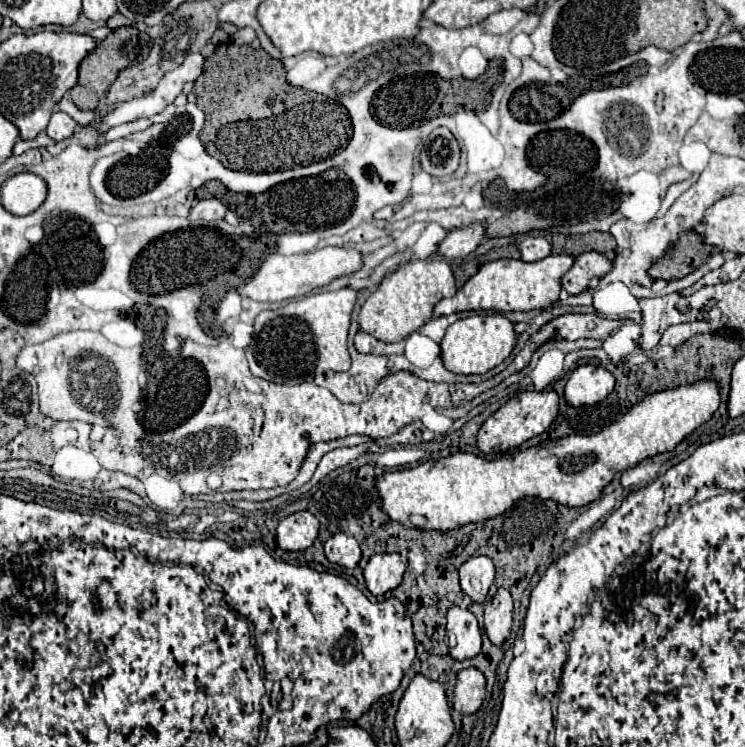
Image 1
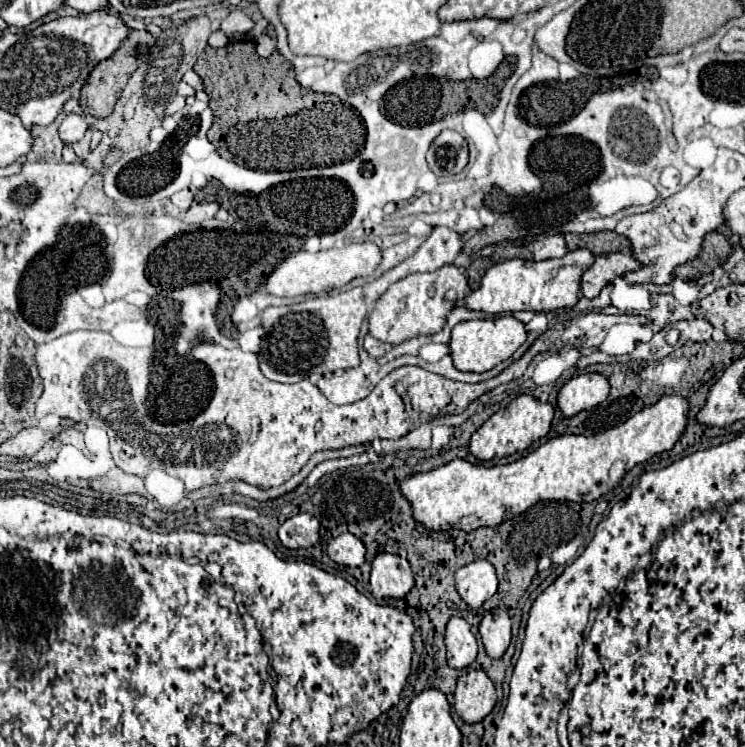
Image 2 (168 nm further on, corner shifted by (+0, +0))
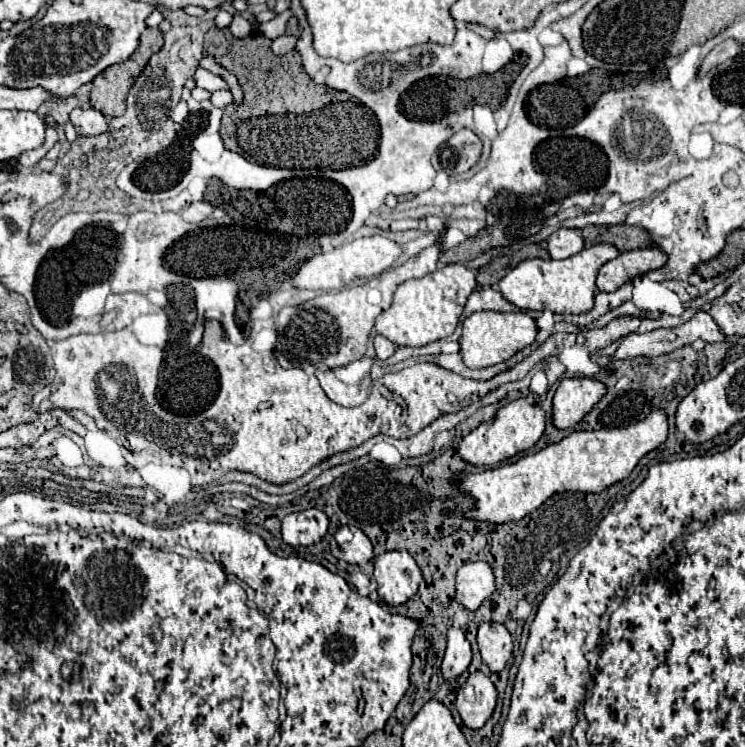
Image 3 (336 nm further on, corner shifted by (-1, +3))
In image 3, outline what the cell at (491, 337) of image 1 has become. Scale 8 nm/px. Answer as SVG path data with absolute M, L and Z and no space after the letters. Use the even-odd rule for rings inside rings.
M481 310L465 318L461 334L461 354L469 368L487 368L509 360L515 352L531 346L537 336L537 322L525 312L493 312Z

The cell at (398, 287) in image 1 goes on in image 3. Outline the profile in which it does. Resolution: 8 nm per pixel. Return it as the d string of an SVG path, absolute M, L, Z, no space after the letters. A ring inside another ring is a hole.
M447 264L433 274L407 280L397 286L393 304L377 318L375 330L397 346L425 346L429 342L443 340L455 332L465 302L475 288L475 272L463 264Z

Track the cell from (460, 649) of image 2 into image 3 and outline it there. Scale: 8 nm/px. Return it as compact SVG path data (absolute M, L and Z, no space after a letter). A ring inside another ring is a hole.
M449 628L447 632L447 652L441 664L441 674L445 682L457 680L471 664L471 644L459 628Z

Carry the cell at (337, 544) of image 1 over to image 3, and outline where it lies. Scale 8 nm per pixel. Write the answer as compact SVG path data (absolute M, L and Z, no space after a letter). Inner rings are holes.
M341 525L333 538L335 540L331 540L331 554L335 558L357 566L363 566L373 558L373 546L359 528Z

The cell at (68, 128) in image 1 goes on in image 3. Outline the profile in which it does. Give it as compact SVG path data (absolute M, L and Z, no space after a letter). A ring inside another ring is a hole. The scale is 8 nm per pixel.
M79 106L79 108L71 110L69 120L75 126L79 136L97 136L97 134L105 134L109 130L107 116L103 116L99 110L95 110L91 106Z

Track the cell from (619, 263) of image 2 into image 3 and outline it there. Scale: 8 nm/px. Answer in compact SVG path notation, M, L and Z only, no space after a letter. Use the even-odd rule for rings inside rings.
M641 248L633 252L623 252L617 260L605 264L597 276L597 288L601 292L615 292L625 282L631 282L635 276L643 276L651 270L665 266L667 254L661 248Z

